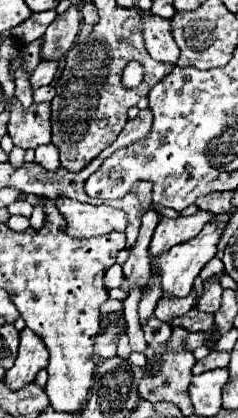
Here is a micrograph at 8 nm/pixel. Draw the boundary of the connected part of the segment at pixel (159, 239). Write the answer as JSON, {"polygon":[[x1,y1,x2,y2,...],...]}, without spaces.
{"polygon":[[197,211,191,217,177,217,177,219,167,219,161,217,155,233,153,233,153,255,159,255,163,251,167,251,167,247,179,245,179,243,187,243,189,239,193,239,207,223,211,223,217,215,211,211]]}

